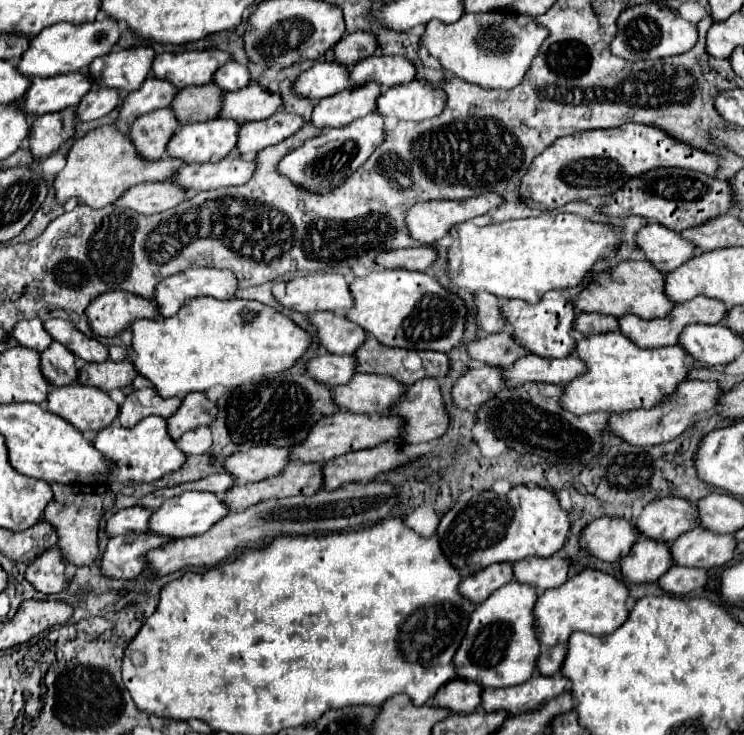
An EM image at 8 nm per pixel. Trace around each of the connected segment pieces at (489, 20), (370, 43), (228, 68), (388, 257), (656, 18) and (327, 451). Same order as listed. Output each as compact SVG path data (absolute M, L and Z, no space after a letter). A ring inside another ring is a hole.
M507 10L465 14L453 24L431 20L423 34L423 44L429 48L429 54L435 56L445 70L483 88L505 90L515 88L519 80L523 80L543 40L547 40L547 30L541 28L535 18L511 14Z
M353 32L339 40L339 44L333 48L335 60L341 64L357 64L359 60L373 56L379 50L379 40L371 32Z
M231 60L215 72L213 80L223 92L233 92L233 90L239 90L251 82L251 72L247 70L247 66Z
M415 246L405 250L383 252L375 258L375 264L383 268L405 268L405 270L425 272L431 268L433 260L435 260L435 250L431 246Z
M641 4L641 6L627 8L625 12L621 12L617 26L619 26L619 32L611 42L611 52L629 62L679 56L691 50L697 42L695 24L683 20L675 10L661 8L657 4Z
M335 412L335 416L327 416L319 422L315 422L311 426L311 432L307 434L307 440L303 440L303 444L291 446L291 460L289 462L315 462L315 464L323 464L331 458L337 458L341 454L349 454L349 452L357 452L357 450L365 450L365 448L373 448L381 442L387 442L391 438L399 436L399 422L395 416L365 416L365 414L353 414L353 412Z

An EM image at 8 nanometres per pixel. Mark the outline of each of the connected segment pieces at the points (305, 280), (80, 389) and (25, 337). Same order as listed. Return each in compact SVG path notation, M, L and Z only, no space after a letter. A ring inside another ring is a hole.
M309 274L295 276L287 282L285 296L277 298L283 308L295 312L317 312L329 310L345 314L353 306L353 298L347 280L339 274ZM345 306L345 308L341 308Z
M71 384L53 388L49 392L47 410L59 414L65 422L75 426L83 434L95 434L117 418L119 404L115 404L99 388Z
M39 318L17 322L13 328L13 336L21 346L33 348L37 352L43 352L53 342L53 338L43 330L43 322Z

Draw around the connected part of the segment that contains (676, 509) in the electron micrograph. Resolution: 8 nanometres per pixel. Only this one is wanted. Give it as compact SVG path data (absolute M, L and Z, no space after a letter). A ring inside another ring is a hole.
M667 496L663 500L653 500L645 506L643 514L635 520L637 530L655 540L673 542L683 532L699 526L699 512L697 504L691 504L689 500L679 500L677 496ZM689 518L693 520L693 526L689 526Z

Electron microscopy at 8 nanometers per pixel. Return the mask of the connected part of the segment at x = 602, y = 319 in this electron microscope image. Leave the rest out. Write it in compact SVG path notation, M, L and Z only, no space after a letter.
M577 314L575 320L575 330L579 330L581 334L595 334L595 332L613 332L617 330L617 318L615 316L607 316L607 314Z

